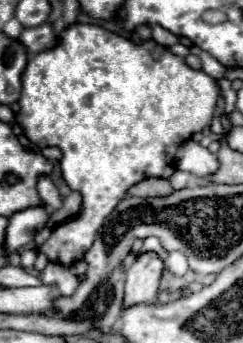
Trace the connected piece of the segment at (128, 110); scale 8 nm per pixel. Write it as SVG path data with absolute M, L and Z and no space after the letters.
M76 23L60 33L58 45L52 51L42 51L30 57L22 75L20 111L16 113L16 121L36 146L56 146L62 150L62 177L70 189L82 193L82 209L78 217L58 225L38 251L54 263L62 261L62 257L84 257L102 221L112 213L116 203L126 197L126 191L134 183L150 175L170 177L174 173L178 145L212 121L216 101L218 85L214 77L204 71L194 71L182 57L154 41L134 43L132 39L98 25Z

